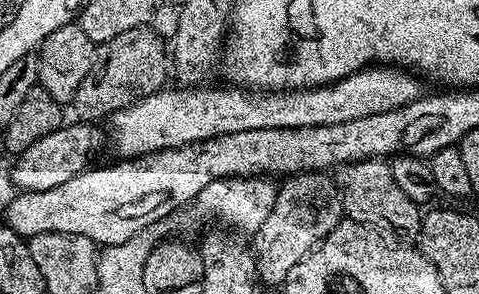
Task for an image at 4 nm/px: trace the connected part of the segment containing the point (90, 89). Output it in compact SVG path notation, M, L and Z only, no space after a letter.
M150 25L129 28L129 32L102 43L91 77L77 88L70 109L75 109L79 117L76 119L83 124L98 123L98 118L110 119L121 108L129 108L137 100L164 89L168 85L167 74L169 78L169 50L163 35Z

